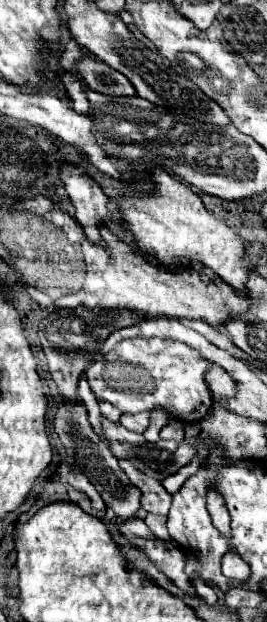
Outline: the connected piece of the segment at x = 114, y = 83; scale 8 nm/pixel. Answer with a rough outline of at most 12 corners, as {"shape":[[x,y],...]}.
{"shape":[[81,59],[79,75],[103,95],[135,95],[125,75],[97,59]]}

